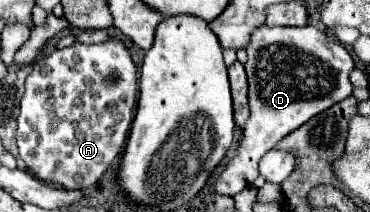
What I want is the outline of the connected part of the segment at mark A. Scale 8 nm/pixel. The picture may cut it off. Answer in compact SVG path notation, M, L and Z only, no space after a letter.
M109 39L101 45L77 43L65 49L55 49L39 63L33 63L33 71L25 81L25 93L17 117L19 157L41 181L63 189L87 189L101 179L115 157L125 149L135 103L137 69L127 47L119 39Z

